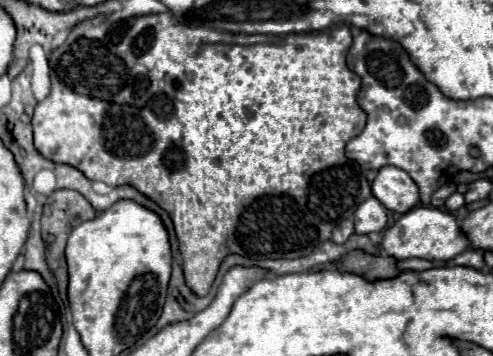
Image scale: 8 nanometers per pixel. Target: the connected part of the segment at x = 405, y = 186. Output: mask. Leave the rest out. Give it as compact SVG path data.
M384 166L378 170L372 182L372 194L392 212L404 214L418 206L420 194L416 182L408 172L396 166Z

